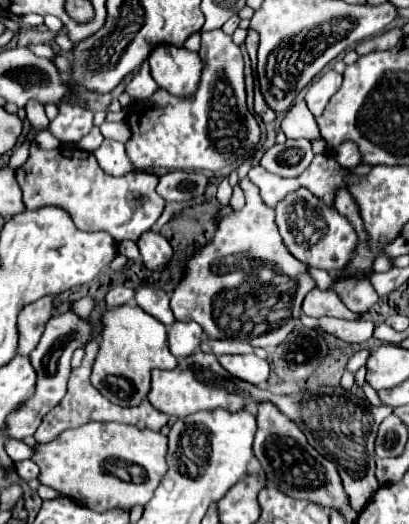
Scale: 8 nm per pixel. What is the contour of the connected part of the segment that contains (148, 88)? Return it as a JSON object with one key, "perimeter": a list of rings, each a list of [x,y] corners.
{"perimeter":[[[145,61],[133,75],[133,79],[127,83],[127,93],[133,99],[149,99],[157,91],[157,83],[151,77],[149,63]]]}

